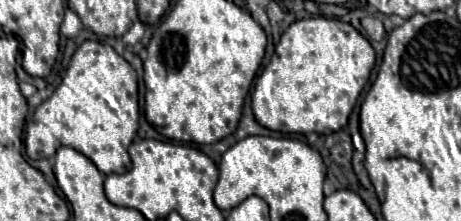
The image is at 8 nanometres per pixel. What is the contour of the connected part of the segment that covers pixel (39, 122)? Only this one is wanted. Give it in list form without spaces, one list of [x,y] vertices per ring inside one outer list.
[[[84,41],[76,53],[72,55],[70,67],[62,79],[62,85],[52,93],[50,99],[46,99],[32,117],[32,123],[26,125],[26,155],[30,159],[42,159],[42,157],[54,157],[56,149],[62,145],[68,145],[82,155],[86,155],[102,173],[126,173],[132,169],[130,157],[128,157],[128,145],[132,143],[136,131],[138,131],[138,81],[136,71],[130,67],[130,63],[120,57],[110,45],[104,45],[100,41]]]

